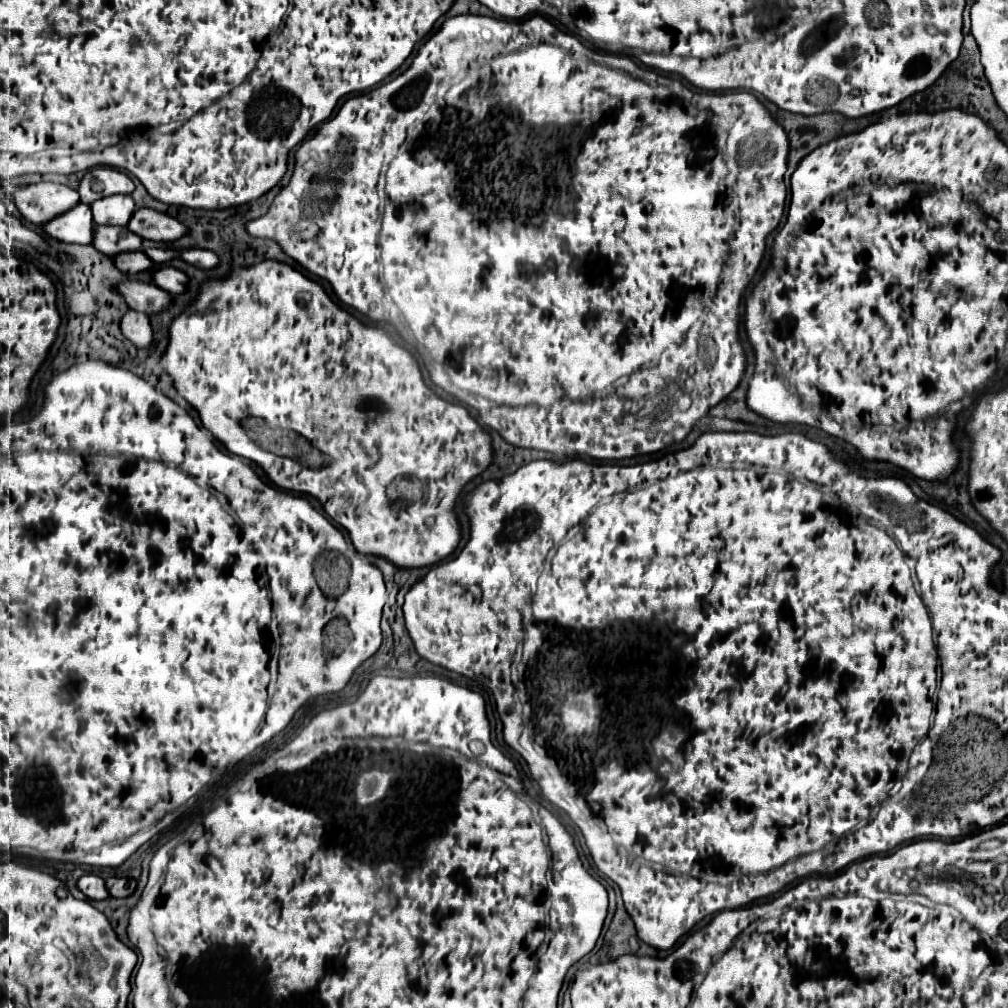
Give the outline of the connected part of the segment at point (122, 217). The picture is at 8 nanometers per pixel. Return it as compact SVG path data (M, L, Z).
M111 195L91 203L91 211L97 225L127 225L135 211L135 201L131 195Z

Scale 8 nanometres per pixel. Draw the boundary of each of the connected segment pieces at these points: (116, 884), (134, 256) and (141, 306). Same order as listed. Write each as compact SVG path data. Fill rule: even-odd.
M111 877L107 879L107 889L111 897L129 897L133 895L135 885L131 885L131 881L125 877Z
M125 251L125 253L117 253L113 255L115 265L123 271L123 273L137 273L137 271L145 271L153 265L153 261L143 253L143 251Z
M123 279L115 287L127 301L127 305L135 311L143 311L147 315L161 311L163 307L169 305L169 293L159 289L153 283L141 283L133 279Z

